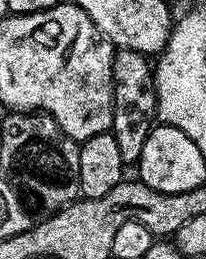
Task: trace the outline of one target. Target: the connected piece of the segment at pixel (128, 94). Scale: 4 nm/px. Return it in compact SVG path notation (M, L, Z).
M117 49L112 59L112 129L118 140L118 152L122 152L125 167L137 165L142 156L142 144L152 131L156 116L156 89L152 79L154 66L145 55L133 50Z

